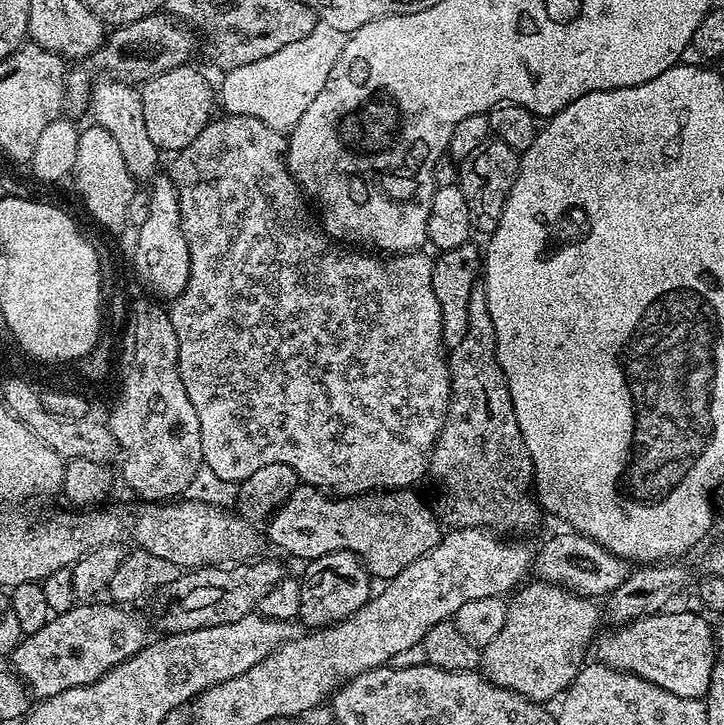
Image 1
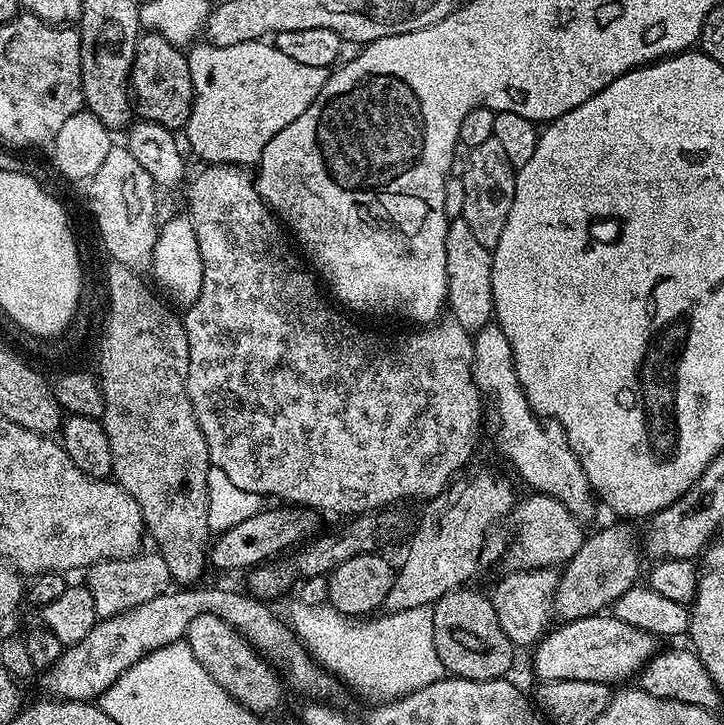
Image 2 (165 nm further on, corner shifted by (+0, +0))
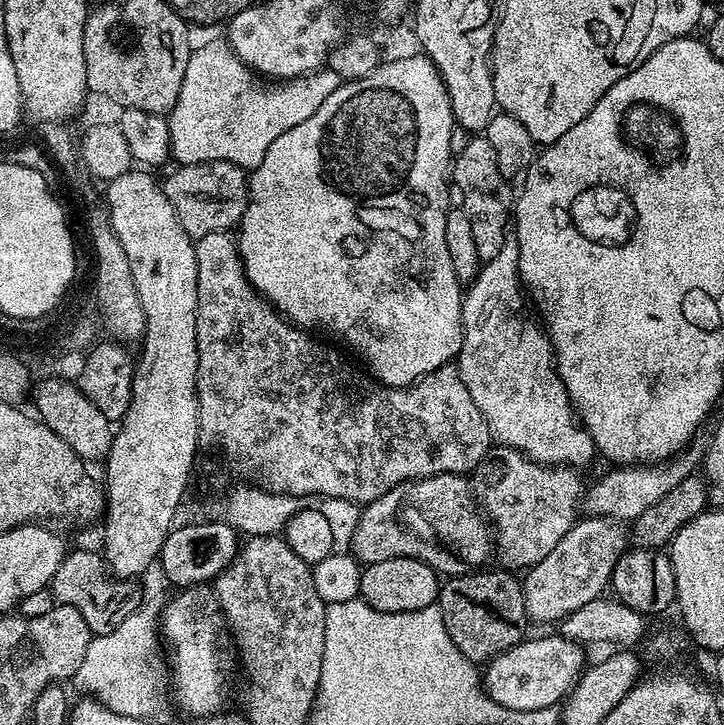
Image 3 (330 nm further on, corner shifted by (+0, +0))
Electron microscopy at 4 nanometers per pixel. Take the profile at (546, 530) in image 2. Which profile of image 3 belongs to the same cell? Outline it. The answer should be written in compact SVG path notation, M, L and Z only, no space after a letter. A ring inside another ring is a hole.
M696 442L680 449L675 456L659 462L641 462L635 466L616 466L613 472L605 474L601 480L589 483L582 497L582 508L588 516L604 516L608 520L634 522L654 502L658 502L682 482L682 478L693 475L701 467L702 448Z

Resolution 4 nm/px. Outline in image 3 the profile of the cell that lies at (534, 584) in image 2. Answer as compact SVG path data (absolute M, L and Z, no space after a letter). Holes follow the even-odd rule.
M588 516L577 519L570 530L532 568L527 569L523 577L524 605L528 611L529 621L540 624L559 622L564 617L574 614L586 602L594 602L605 595L612 583L612 571L618 558L624 555L630 544L630 532L618 520L608 520L604 516ZM629 540L629 544L628 544ZM628 544L628 545L627 545ZM605 588L605 592L604 592Z

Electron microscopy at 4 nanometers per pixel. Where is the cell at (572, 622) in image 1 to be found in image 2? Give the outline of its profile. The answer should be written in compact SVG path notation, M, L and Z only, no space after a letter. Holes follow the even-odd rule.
M616 522L620 524L608 524L605 528L600 528L596 533L585 535L582 546L578 550L578 554L574 554L574 558L570 558L567 564L563 565L562 571L559 573L560 581L556 587L556 603L554 612L561 621L577 620L578 618L586 618L587 616L595 616L603 613L605 610L611 609L618 602L618 598L622 598L622 594L626 594L626 590L637 587L639 578L642 576L642 568L640 572L641 553L632 543L637 543L638 532L631 528L631 523Z

